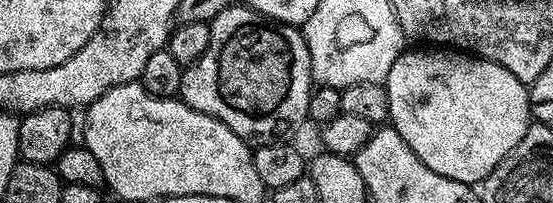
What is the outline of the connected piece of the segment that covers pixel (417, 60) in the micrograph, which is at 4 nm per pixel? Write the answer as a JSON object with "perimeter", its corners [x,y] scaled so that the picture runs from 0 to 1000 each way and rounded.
{"perimeter":[[[752,227],[747,256],[729,246],[720,276],[716,305],[709,305],[709,345],[702,379],[702,542],[705,547],[703,606],[738,700],[738,719],[749,729],[752,778],[774,818],[788,857],[803,877],[817,877],[825,897],[846,901],[854,916],[877,887],[879,857],[893,833],[895,808],[902,808],[908,778],[915,768],[922,729],[929,729],[937,690],[948,680],[951,626],[955,616],[955,433],[953,419],[939,404],[933,379],[924,374],[919,345],[911,345],[897,305],[875,296],[870,286],[852,286],[844,261],[834,246],[776,246],[767,227]]]}

